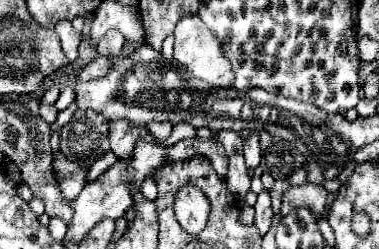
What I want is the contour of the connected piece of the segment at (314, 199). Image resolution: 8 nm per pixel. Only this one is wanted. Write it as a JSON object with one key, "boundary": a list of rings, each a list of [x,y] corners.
{"boundary":[[[314,184],[290,186],[282,194],[280,214],[286,216],[288,212],[292,212],[292,208],[306,206],[306,208],[310,208],[312,212],[316,212],[320,216],[324,212],[324,206],[326,206],[326,196],[328,196],[328,192],[324,190],[324,186],[314,186]]]}

